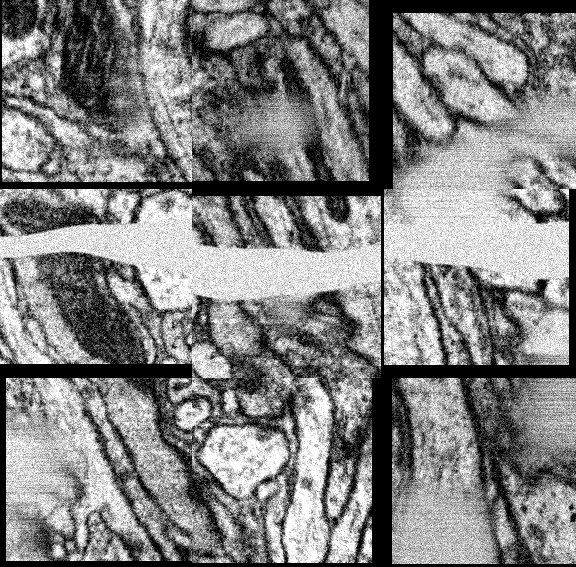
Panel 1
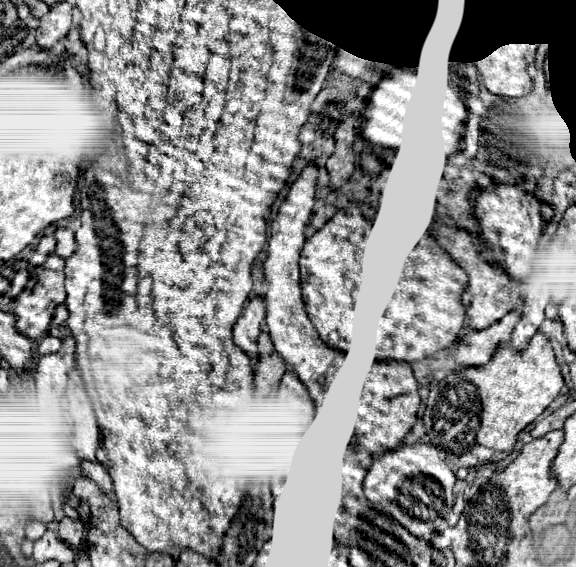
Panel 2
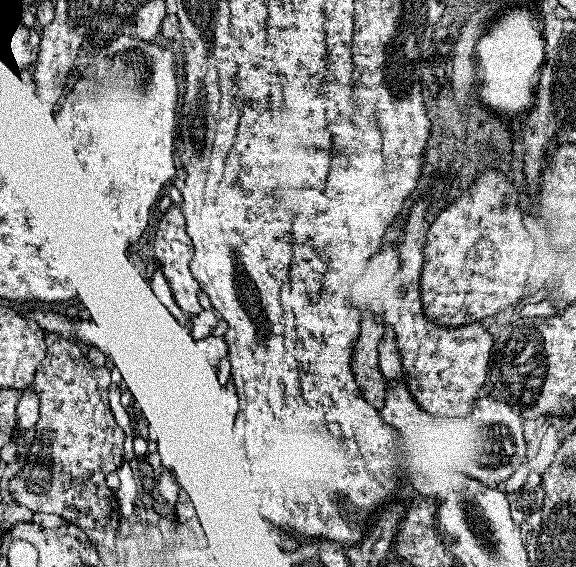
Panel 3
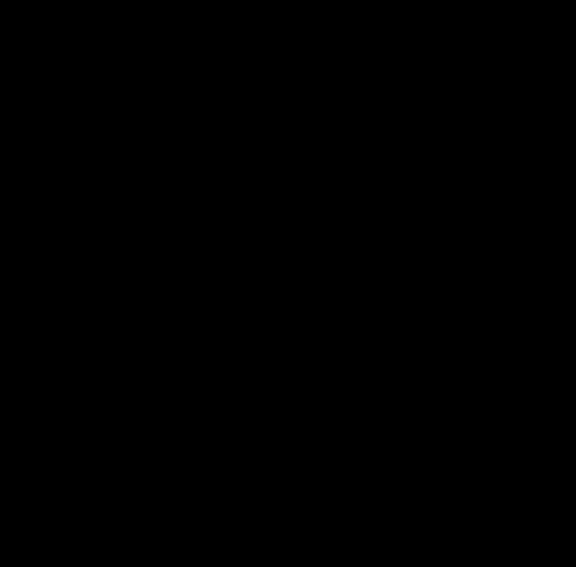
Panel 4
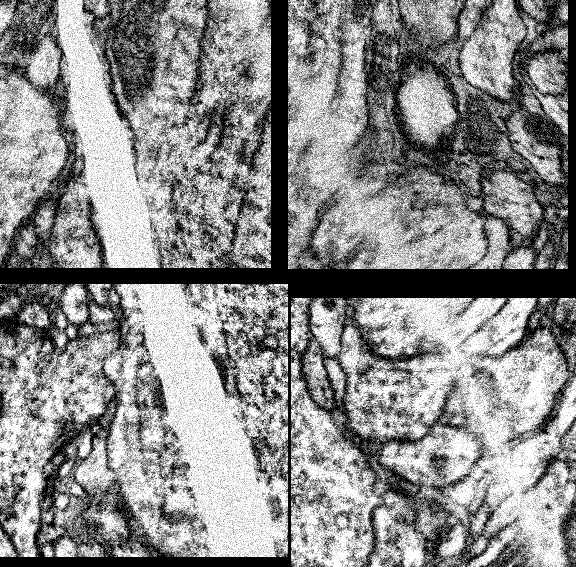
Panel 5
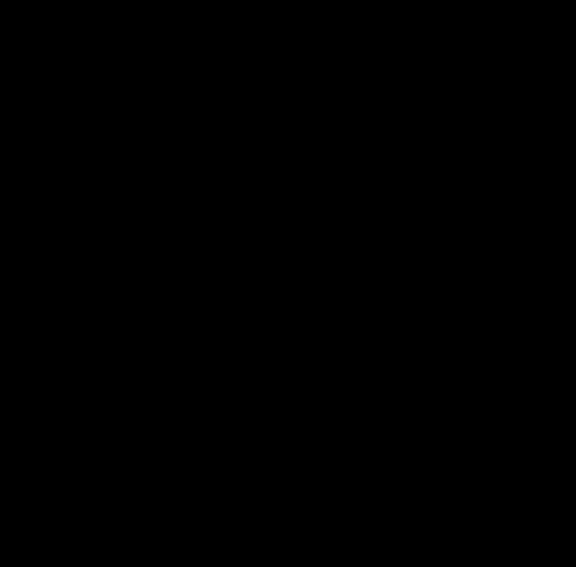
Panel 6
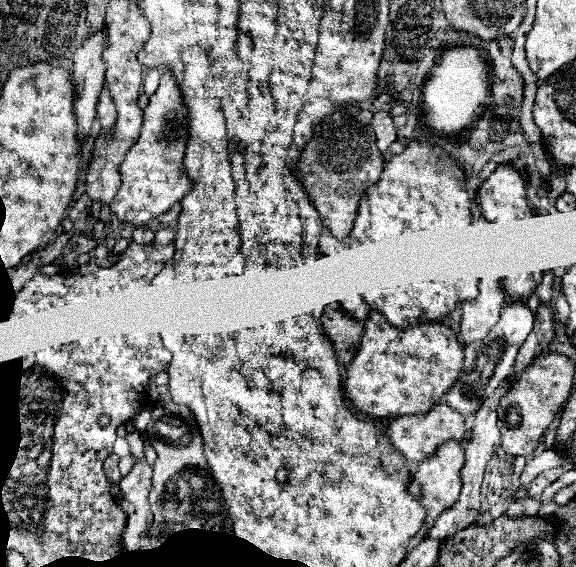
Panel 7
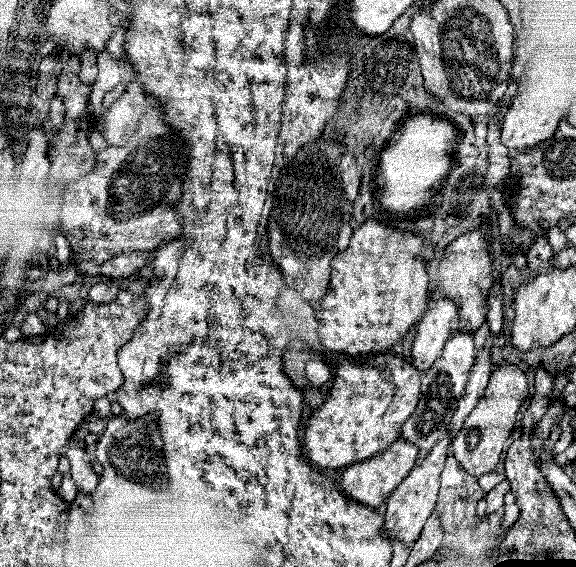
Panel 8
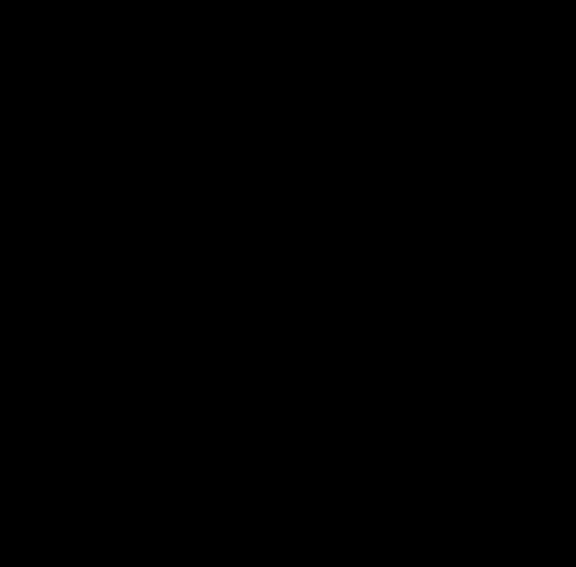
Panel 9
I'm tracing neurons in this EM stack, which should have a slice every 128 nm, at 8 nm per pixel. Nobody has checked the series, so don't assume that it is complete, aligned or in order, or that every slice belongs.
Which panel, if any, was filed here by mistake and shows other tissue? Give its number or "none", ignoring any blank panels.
1

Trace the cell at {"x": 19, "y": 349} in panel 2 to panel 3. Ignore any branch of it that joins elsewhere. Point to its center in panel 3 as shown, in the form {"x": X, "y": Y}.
{"x": 90, "y": 333}

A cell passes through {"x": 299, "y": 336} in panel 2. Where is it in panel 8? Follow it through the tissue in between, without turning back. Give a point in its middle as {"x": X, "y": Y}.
{"x": 368, "y": 406}

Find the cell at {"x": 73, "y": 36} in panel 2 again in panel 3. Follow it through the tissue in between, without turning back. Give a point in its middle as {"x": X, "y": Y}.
{"x": 171, "y": 24}

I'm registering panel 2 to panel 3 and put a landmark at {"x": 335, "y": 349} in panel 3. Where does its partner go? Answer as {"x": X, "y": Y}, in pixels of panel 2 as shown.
{"x": 224, "y": 372}

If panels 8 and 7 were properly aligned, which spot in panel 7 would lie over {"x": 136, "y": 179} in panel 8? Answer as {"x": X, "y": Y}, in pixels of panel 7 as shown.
{"x": 165, "y": 129}

